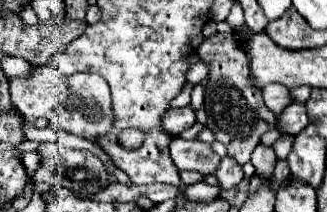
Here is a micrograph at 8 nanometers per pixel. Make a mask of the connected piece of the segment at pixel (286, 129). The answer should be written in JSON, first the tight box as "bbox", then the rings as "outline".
{"bbox":[276,103,309,135],"outline":[[[292,103],[277,118],[276,127],[281,135],[296,135],[309,123],[305,105]]]}

